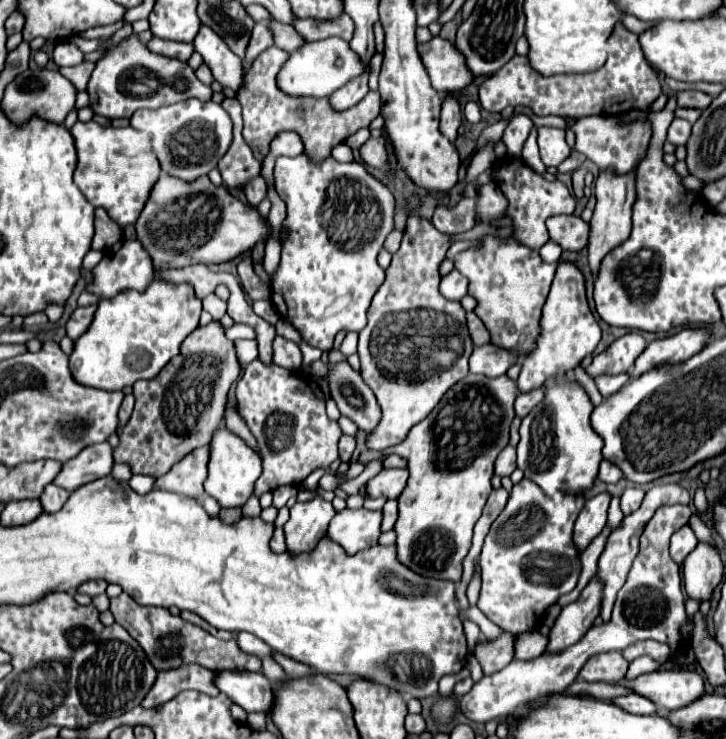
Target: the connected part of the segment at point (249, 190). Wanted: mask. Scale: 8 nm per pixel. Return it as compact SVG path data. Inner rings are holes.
M259 176L259 178L253 178L249 184L245 184L245 186L243 186L243 192L245 192L245 196L247 196L247 202L249 202L251 206L257 206L257 204L265 198L265 194L267 194L267 184L265 184L265 180Z

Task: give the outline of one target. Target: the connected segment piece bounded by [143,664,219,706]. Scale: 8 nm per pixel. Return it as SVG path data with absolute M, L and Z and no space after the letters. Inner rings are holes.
M189 664L189 666L181 666L177 670L159 672L143 706L165 704L167 700L175 698L183 690L199 690L203 694L217 696L219 688L215 686L215 672L211 672L199 664Z

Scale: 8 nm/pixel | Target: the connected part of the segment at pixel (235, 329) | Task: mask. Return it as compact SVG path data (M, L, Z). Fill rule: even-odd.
M233 324L231 328L225 330L227 338L231 340L239 340L239 338L255 338L255 330L247 324Z

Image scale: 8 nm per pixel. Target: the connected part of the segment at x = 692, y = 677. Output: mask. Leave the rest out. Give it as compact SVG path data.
M659 670L643 674L631 682L621 680L619 684L631 686L637 694L647 696L657 704L657 708L665 712L681 710L705 694L705 678L697 672Z

